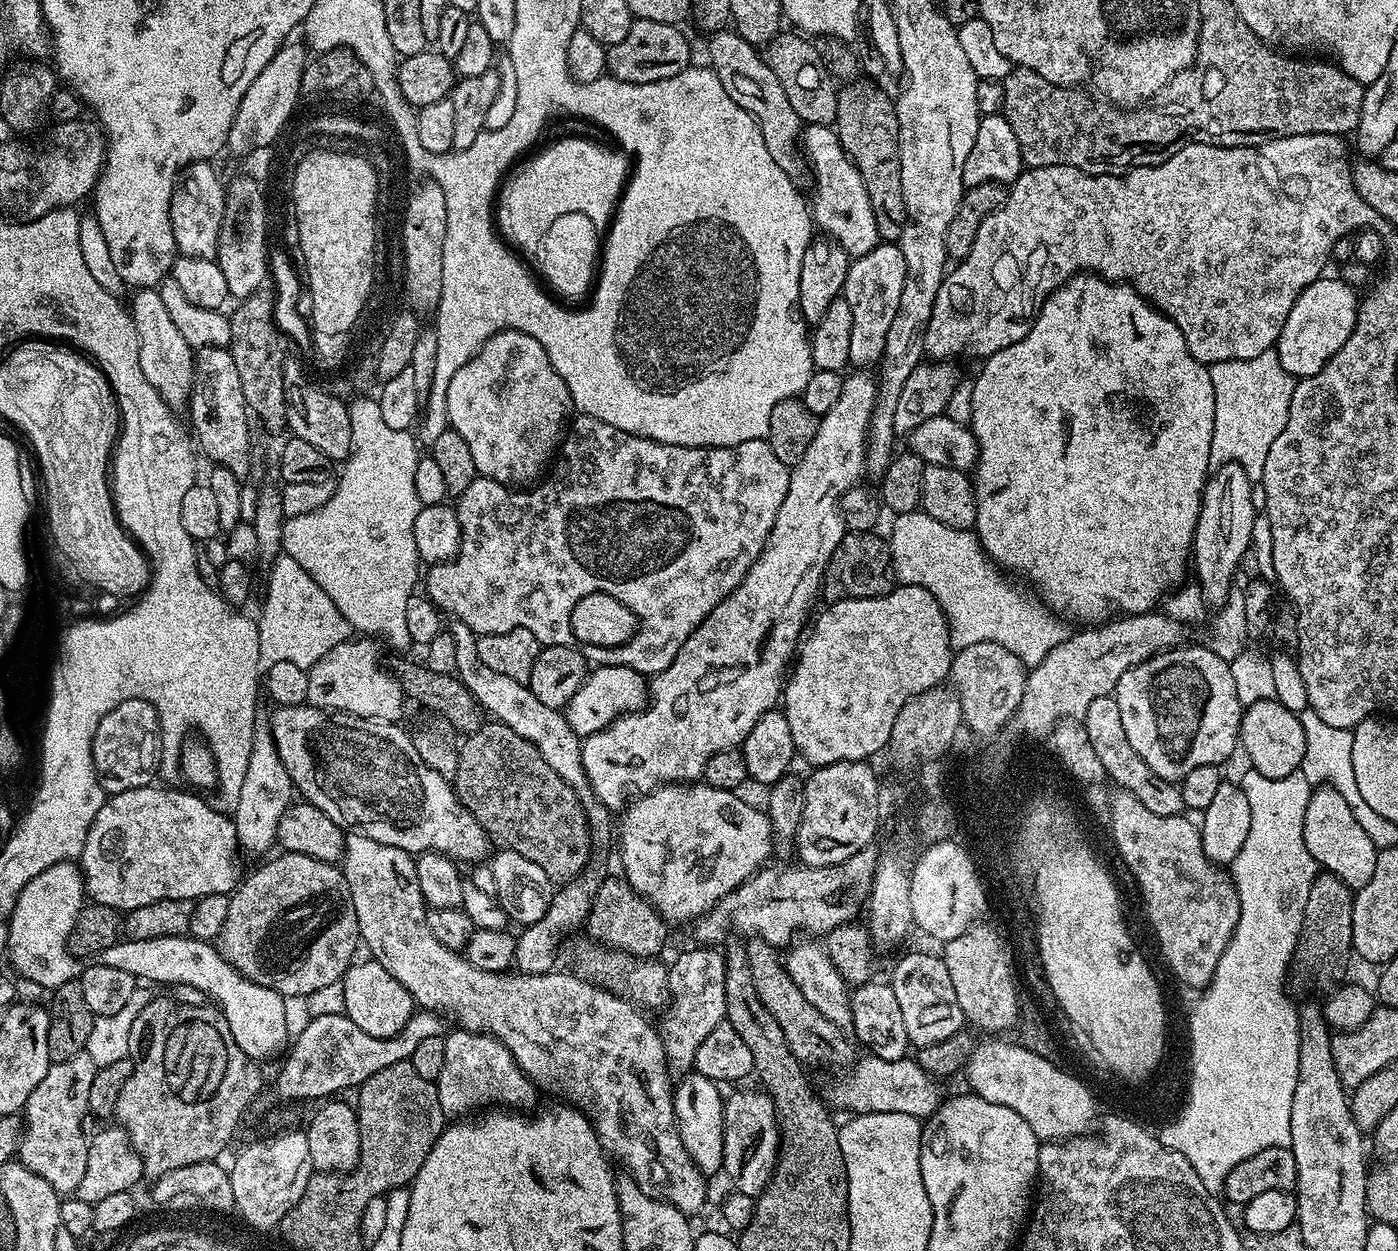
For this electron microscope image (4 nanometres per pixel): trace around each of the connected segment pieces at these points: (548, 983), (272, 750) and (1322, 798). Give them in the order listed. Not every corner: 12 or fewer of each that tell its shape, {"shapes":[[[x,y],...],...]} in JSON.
{"shapes":[[[355,830],[367,955],[498,1038],[689,1218],[657,1025],[568,970],[487,972],[434,938],[416,856]],[[257,719],[234,813],[248,852],[276,844],[294,800],[272,726]],[[1317,787],[1303,818],[1316,864],[1360,890],[1349,803]]]}

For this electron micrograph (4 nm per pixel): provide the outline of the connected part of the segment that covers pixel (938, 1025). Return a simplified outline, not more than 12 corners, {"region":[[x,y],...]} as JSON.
{"region":[[908,952],[890,983],[909,1045],[965,1027],[939,955]]}

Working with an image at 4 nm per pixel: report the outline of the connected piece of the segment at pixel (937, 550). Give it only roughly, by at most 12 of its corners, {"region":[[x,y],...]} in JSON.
{"region":[[898,512],[892,575],[944,611],[953,649],[1030,670],[1070,629],[1004,580],[975,531]]}

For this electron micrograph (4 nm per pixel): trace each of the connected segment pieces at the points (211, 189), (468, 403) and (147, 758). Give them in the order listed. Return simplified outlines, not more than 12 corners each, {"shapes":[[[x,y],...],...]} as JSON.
{"shapes":[[[207,160],[172,192],[181,256],[217,255],[226,184]],[[491,336],[450,378],[477,473],[543,477],[574,412],[542,342]],[[146,701],[98,722],[92,764],[105,793],[147,788],[160,723]]]}

